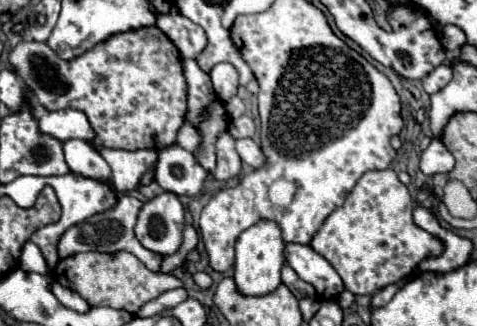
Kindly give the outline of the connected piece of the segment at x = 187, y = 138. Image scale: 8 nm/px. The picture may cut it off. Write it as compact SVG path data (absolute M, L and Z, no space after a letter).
M187 120L187 122L183 124L183 128L179 130L179 134L177 134L177 144L183 146L185 150L189 150L189 152L197 152L197 150L201 148L203 138L201 138L201 134L191 126L189 120Z

